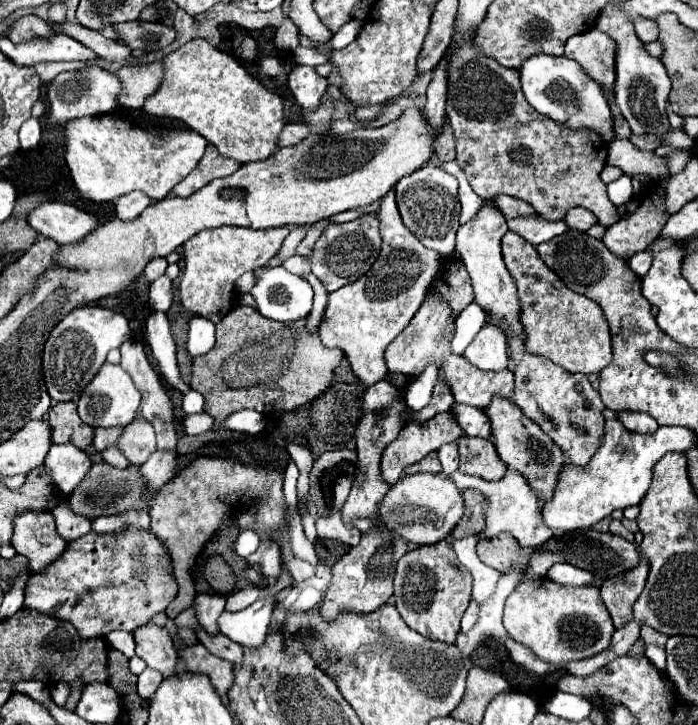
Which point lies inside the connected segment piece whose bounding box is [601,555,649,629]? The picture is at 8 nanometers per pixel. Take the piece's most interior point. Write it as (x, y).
(619, 594)

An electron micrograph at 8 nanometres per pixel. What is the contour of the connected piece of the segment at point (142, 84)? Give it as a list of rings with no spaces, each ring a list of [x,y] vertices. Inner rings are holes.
[[[145,63],[133,67],[121,67],[115,71],[121,81],[121,93],[117,95],[117,105],[125,109],[141,109],[145,99],[153,95],[163,79],[161,63]]]

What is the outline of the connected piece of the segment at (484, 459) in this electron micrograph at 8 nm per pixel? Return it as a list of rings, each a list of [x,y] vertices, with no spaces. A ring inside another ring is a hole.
[[[463,435],[457,441],[459,447],[459,471],[465,475],[477,475],[485,481],[497,481],[505,475],[507,465],[497,457],[497,451],[489,439],[477,439]]]

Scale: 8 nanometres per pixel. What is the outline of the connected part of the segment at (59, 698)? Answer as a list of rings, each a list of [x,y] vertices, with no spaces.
[[[57,683],[55,687],[53,687],[53,691],[51,691],[51,697],[53,697],[53,701],[59,705],[59,707],[63,707],[65,705],[65,701],[67,701],[67,697],[69,697],[69,683]]]

